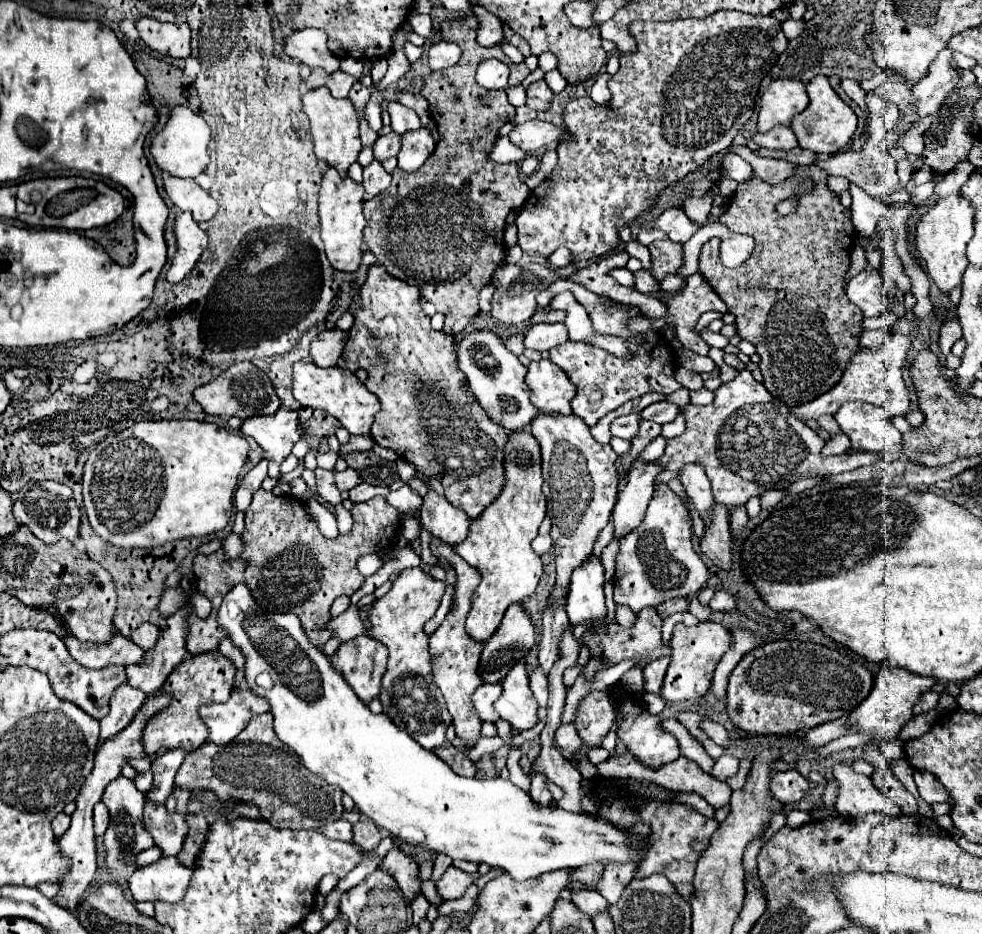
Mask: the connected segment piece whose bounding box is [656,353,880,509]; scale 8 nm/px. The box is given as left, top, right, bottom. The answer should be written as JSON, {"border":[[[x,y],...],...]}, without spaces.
{"border":[[[724,353],[724,361],[732,367],[738,367],[738,377],[714,391],[714,401],[706,407],[698,405],[684,405],[682,413],[686,417],[686,431],[680,437],[666,441],[664,455],[656,461],[658,465],[664,465],[664,471],[656,477],[656,483],[668,483],[670,479],[678,477],[678,471],[686,463],[700,463],[706,469],[706,475],[712,483],[712,493],[718,503],[724,503],[728,509],[736,505],[744,505],[752,495],[762,495],[768,489],[782,489],[792,485],[794,481],[802,477],[816,477],[816,475],[838,475],[844,471],[854,471],[858,467],[866,467],[872,461],[878,461],[880,457],[876,453],[864,453],[864,451],[852,451],[846,455],[836,457],[824,457],[820,453],[824,439],[818,437],[814,429],[810,429],[806,423],[796,419],[790,409],[774,399],[766,387],[758,381],[754,381],[752,373],[746,369],[746,365],[732,353]]]}

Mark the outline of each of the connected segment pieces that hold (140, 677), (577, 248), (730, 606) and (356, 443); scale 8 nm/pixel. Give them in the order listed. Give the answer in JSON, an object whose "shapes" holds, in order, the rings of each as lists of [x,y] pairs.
{"shapes":[[[[185,605],[182,609],[178,609],[174,615],[171,615],[166,619],[166,627],[160,631],[160,637],[154,648],[148,650],[144,655],[144,661],[138,663],[138,665],[128,665],[126,667],[126,675],[128,675],[128,683],[140,691],[144,691],[146,695],[156,695],[168,675],[174,671],[175,667],[182,663],[184,657],[188,655],[188,649],[186,649],[186,636],[188,634],[187,620],[188,615],[192,615],[194,607]]],[[[716,11],[714,15],[708,15],[706,19],[678,19],[678,21],[668,21],[668,23],[634,21],[634,23],[630,23],[630,35],[636,39],[636,51],[628,53],[628,55],[620,55],[620,69],[610,79],[612,99],[606,105],[598,105],[590,97],[580,97],[580,99],[574,99],[574,101],[570,101],[566,105],[564,125],[572,133],[572,139],[570,139],[570,143],[564,143],[564,145],[556,147],[558,165],[530,193],[528,203],[524,203],[524,207],[518,211],[518,217],[516,217],[518,245],[522,247],[522,251],[538,251],[538,253],[542,253],[542,251],[556,251],[558,247],[568,247],[578,259],[606,257],[612,251],[616,251],[618,245],[620,245],[620,235],[618,235],[620,227],[630,225],[632,221],[640,219],[644,211],[654,207],[656,197],[664,189],[674,187],[686,175],[696,171],[704,161],[708,161],[714,153],[720,153],[720,151],[724,151],[726,147],[732,145],[732,139],[738,135],[740,127],[754,113],[754,101],[756,101],[756,95],[758,95],[760,81],[774,67],[776,59],[786,51],[786,43],[788,43],[788,39],[784,37],[784,31],[782,31],[782,23],[776,21],[772,15],[758,17],[758,15],[750,15],[750,13],[742,13],[742,11]]],[[[716,591],[716,595],[710,601],[712,611],[736,611],[736,601],[726,591]]],[[[364,435],[364,437],[350,437],[350,443],[348,445],[342,445],[340,451],[342,453],[348,453],[348,451],[366,451],[366,449],[372,449],[374,447],[374,439],[372,435]]]]}

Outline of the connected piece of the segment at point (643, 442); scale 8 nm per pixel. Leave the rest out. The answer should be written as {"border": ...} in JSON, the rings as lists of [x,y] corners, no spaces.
{"border":[[[640,419],[640,431],[636,433],[636,437],[632,439],[632,449],[630,449],[630,457],[634,459],[636,455],[640,455],[644,451],[644,447],[656,439],[660,435],[660,425],[654,423],[654,421],[646,421],[646,419]]]}

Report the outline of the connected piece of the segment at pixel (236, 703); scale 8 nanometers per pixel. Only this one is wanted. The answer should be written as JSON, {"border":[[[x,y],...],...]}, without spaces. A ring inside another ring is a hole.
{"border":[[[242,685],[232,691],[226,703],[202,705],[200,717],[210,731],[208,741],[216,745],[226,745],[248,725],[248,721],[254,715],[266,711],[268,711],[268,703],[256,697],[246,685]]]}

